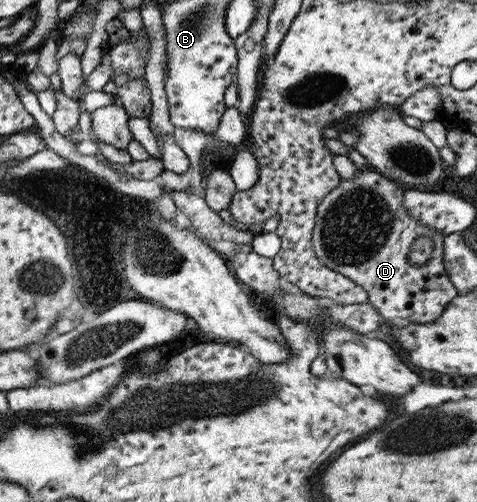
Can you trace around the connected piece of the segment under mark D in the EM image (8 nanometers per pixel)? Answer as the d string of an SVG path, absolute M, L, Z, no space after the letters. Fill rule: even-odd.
M370 167L361 169L361 172L359 172L353 180L339 180L335 188L329 190L329 192L327 192L327 194L319 201L319 204L317 204L315 222L311 230L312 249L315 258L317 258L325 268L330 268L332 271L346 276L353 280L355 284L363 288L368 295L367 303L371 304L376 312L379 312L379 316L384 319L385 323L397 324L404 323L405 321L411 323L427 323L435 321L435 319L441 315L441 311L443 311L445 305L447 305L447 303L449 303L449 301L451 301L451 299L453 299L458 293L453 284L449 282L447 272L443 270L443 237L445 237L445 234L443 234L443 232L437 233L437 230L433 230L433 228L422 226L417 220L413 220L413 218L407 214L405 208L403 208L403 191L405 191L405 189L397 184L395 180L391 180L391 178L379 174L379 172L376 172ZM419 236L425 236L425 238L429 236L433 241L431 255L429 255L429 260L425 261L423 265L411 265L411 263L407 261L407 254L409 254L411 244L413 244L413 241L416 240L415 238L419 238Z

